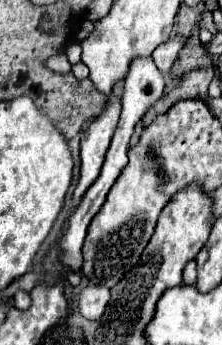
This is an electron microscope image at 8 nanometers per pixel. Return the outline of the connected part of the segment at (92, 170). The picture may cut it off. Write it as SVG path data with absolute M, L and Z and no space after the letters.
M112 94L106 102L104 112L84 130L82 142L80 142L80 180L72 194L72 212L78 208L84 192L96 182L96 176L100 174L104 154L110 146L110 138L116 130L120 116L120 100Z

